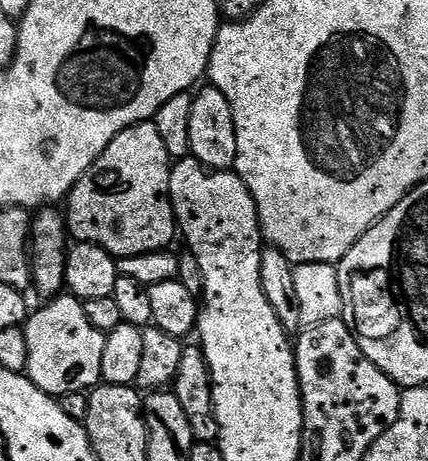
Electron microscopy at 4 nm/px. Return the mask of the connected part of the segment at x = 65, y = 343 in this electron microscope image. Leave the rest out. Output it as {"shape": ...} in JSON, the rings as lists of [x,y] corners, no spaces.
{"shape":[[[55,295],[48,305],[32,312],[22,326],[29,343],[29,363],[25,376],[41,391],[62,399],[70,393],[87,393],[100,384],[101,354],[107,334],[97,331],[85,315],[83,302],[70,295]]]}

